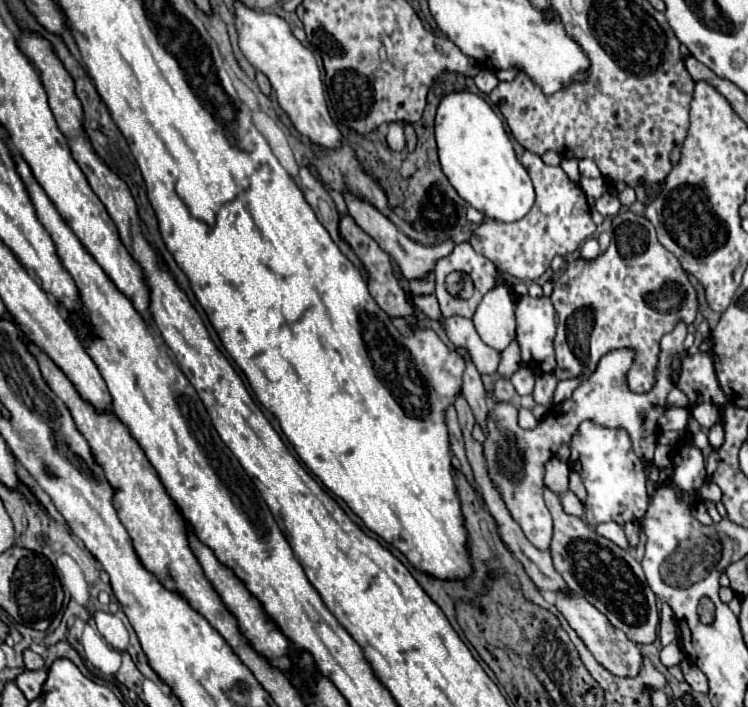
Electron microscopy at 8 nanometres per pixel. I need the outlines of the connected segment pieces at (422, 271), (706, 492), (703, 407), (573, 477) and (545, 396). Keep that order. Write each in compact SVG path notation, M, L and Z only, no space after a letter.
M344 192L344 200L346 200L346 204L348 204L348 212L350 212L350 216L354 218L354 222L356 222L366 234L370 234L384 252L388 252L388 254L394 258L394 262L398 264L398 268L400 268L400 272L402 272L402 276L404 276L406 280L424 280L424 278L432 272L436 260L448 256L448 254L452 252L452 248L454 248L454 244L452 244L450 240L444 242L444 244L438 244L438 246L422 246L422 244L418 244L418 242L412 242L406 234L402 234L384 214L380 214L380 212L378 212L374 206L370 206L368 202L358 200L358 198L352 196L350 192Z
M706 482L706 484L700 488L700 492L698 492L698 498L700 498L702 502L720 502L720 498L722 498L722 492L720 492L720 488L718 488L716 484L712 484L712 482Z
M698 404L692 410L692 416L698 420L698 424L702 426L704 432L708 432L714 424L722 422L722 408L716 404Z
M572 472L570 474L570 490L578 496L578 500L584 504L584 500L586 500L586 488L584 488L584 484L582 484L582 480L580 480L580 476L576 474L576 472Z
M552 372L538 374L536 376L534 394L532 394L534 400L536 400L536 404L550 408L552 406L552 398L554 398L554 390L556 390L556 384L558 384L558 380L556 380L556 376Z

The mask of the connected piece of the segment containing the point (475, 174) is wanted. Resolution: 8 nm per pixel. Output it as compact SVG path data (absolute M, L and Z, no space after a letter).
M450 92L438 104L436 144L442 172L456 192L488 218L516 222L528 214L534 204L534 186L526 168L518 162L502 120L472 92Z

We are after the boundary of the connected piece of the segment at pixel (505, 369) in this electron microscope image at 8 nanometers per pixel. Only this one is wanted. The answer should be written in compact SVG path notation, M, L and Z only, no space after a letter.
M512 340L512 344L502 352L502 360L500 360L500 366L498 366L498 374L504 376L504 378L510 378L520 366L522 366L520 346L516 344L516 340Z

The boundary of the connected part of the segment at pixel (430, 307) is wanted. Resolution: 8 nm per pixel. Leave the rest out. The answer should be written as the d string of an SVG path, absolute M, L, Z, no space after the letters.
M434 294L430 296L412 296L412 302L414 306L424 312L430 320L438 320L440 318L440 308L438 308L438 300Z

